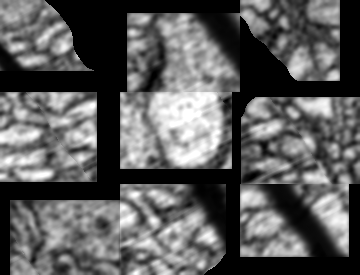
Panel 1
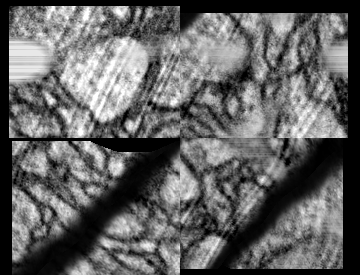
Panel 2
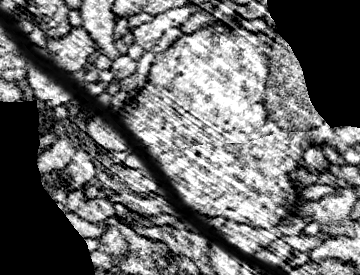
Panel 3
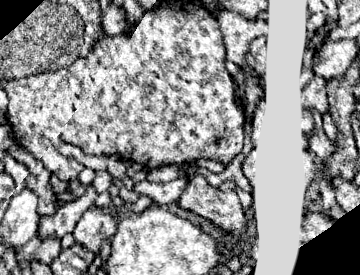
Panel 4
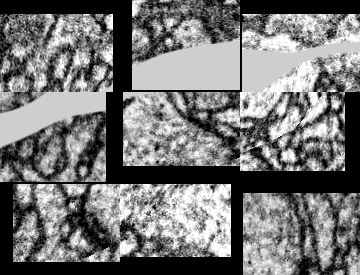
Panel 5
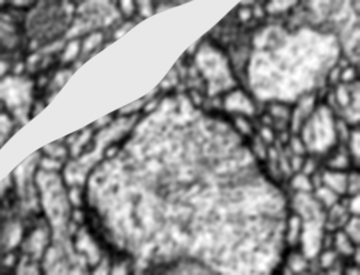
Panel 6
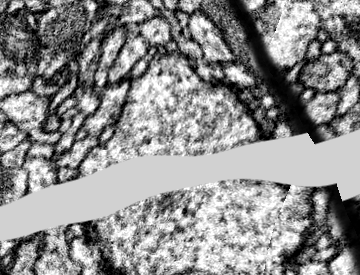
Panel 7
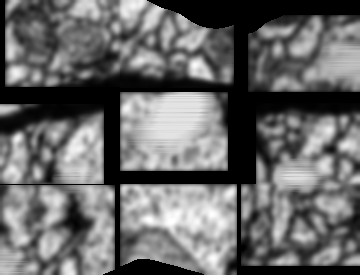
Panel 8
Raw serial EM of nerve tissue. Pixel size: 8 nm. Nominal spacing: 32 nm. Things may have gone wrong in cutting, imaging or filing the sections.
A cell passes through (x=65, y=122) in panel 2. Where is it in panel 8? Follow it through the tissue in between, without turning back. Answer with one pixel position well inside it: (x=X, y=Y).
(x=314, y=138)

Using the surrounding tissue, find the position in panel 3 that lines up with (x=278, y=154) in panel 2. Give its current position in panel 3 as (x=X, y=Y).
(x=114, y=76)

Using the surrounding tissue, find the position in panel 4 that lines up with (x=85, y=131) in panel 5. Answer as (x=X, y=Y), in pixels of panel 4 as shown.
(x=253, y=96)

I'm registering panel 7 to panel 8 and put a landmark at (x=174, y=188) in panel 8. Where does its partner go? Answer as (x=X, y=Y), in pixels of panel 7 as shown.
(x=202, y=228)

